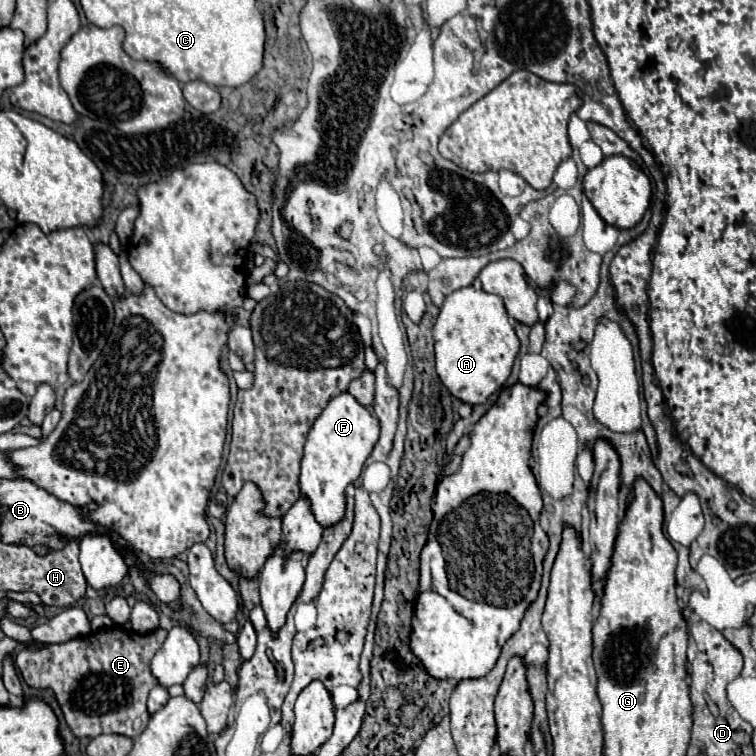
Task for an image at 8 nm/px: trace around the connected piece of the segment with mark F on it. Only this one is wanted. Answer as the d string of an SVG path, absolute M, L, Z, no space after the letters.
M339 394L329 400L323 414L315 420L309 430L301 474L299 474L299 494L309 500L311 512L321 528L331 528L345 518L345 490L359 478L361 468L379 440L379 422L371 410L357 404L351 394Z

